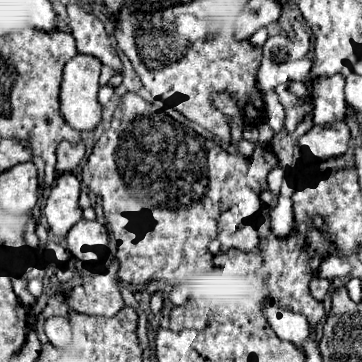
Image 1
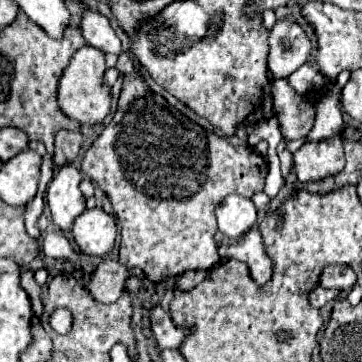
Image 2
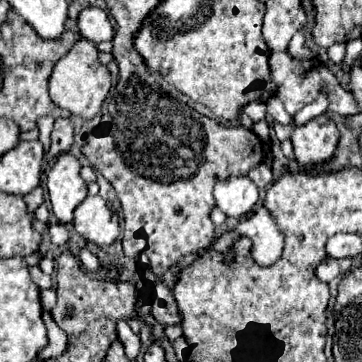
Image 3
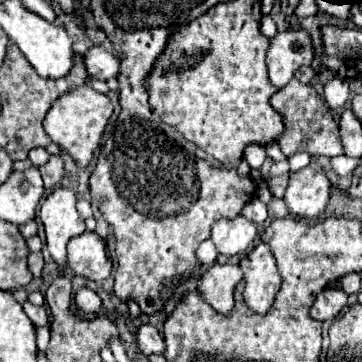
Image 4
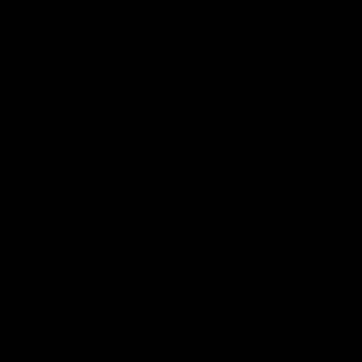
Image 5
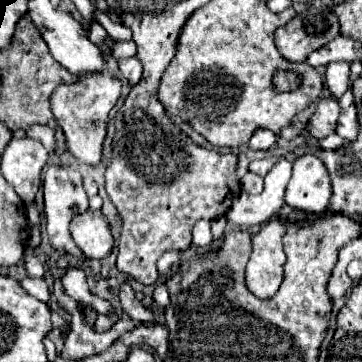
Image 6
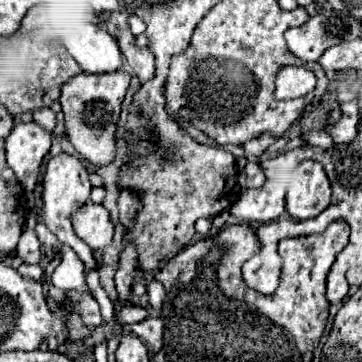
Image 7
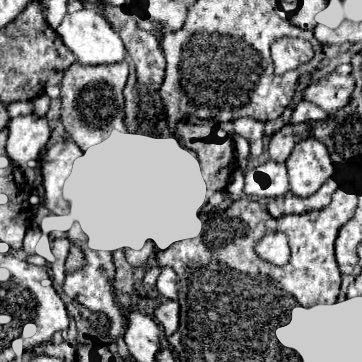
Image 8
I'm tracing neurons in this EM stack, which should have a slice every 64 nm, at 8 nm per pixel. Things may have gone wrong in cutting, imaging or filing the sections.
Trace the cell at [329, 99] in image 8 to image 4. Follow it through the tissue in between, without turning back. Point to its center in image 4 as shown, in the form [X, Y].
[354, 141]

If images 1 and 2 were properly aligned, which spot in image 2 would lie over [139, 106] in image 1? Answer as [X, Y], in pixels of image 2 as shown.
[142, 95]

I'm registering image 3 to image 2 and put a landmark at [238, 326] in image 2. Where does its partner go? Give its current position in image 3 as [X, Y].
[246, 305]

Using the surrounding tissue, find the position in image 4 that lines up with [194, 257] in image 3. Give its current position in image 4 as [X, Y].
[187, 295]

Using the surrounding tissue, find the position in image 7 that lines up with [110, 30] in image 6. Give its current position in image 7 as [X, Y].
[122, 21]

